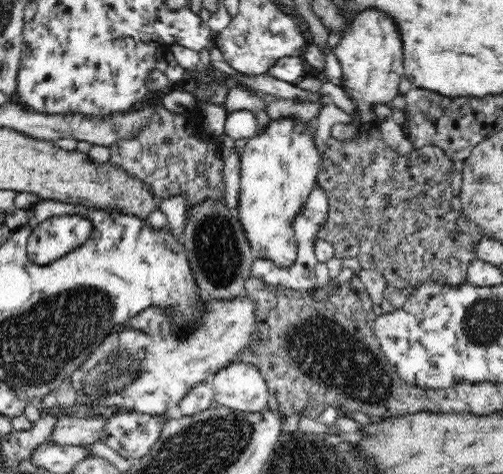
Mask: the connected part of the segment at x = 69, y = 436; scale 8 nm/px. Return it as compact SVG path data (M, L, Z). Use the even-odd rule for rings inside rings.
M61 413L49 441L64 445L91 444L97 442L107 422L105 416L95 413L90 418L70 417Z

